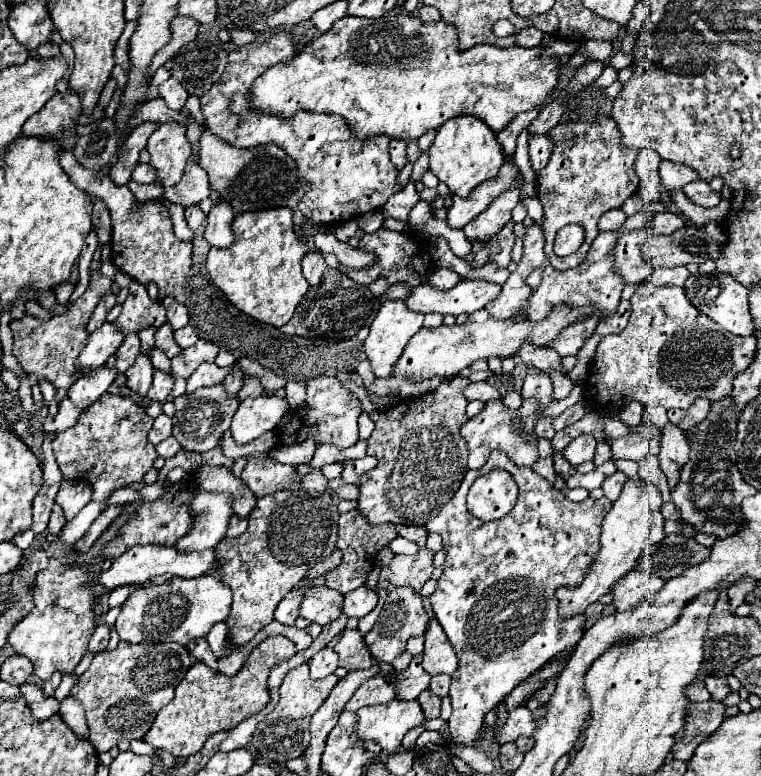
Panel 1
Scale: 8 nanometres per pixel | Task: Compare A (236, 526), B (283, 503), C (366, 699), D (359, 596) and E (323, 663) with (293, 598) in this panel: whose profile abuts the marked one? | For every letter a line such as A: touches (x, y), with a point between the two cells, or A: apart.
A: apart
B: touches (284, 596)
C: apart
D: apart
E: apart

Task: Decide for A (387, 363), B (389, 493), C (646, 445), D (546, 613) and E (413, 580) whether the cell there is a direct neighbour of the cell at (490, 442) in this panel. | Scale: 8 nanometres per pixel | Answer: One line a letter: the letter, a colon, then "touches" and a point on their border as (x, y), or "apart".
A: apart
B: touches (466, 443)
C: apart
D: touches (505, 455)
E: apart

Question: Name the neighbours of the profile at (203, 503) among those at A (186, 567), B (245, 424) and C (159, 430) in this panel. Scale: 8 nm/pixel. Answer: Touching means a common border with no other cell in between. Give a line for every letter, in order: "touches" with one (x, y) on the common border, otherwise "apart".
A: touches (193, 550)
B: apart
C: apart

